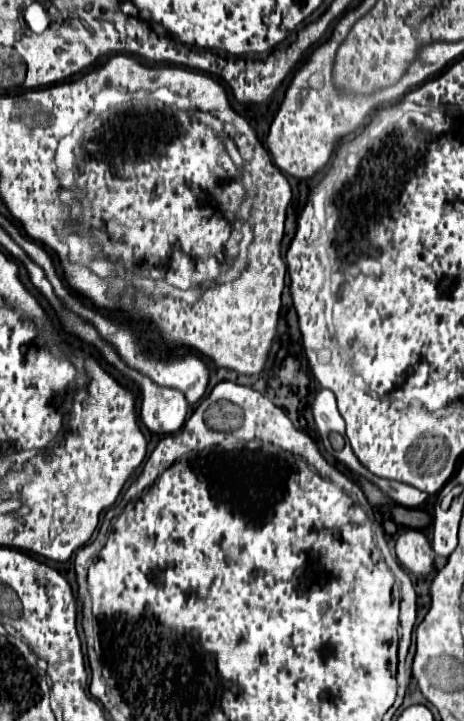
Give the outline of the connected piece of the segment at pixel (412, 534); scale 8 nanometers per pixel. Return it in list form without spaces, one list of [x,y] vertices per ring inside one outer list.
[[[406,529],[396,539],[398,561],[414,575],[428,575],[434,569],[434,555],[428,537],[418,529]]]

